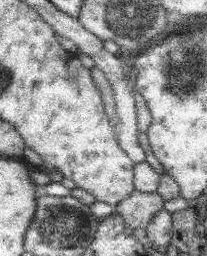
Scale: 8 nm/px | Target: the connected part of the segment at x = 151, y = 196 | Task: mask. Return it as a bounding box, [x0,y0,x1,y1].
[117,190,167,228]

